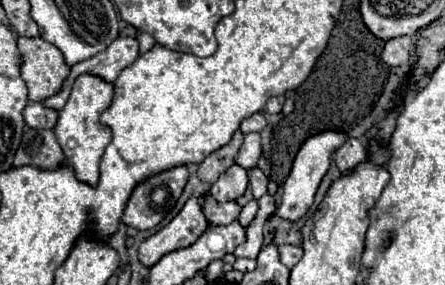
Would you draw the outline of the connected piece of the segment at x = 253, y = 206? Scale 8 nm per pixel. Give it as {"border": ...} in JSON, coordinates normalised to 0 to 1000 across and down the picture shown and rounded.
{"border":[[[573,698],[562,705],[553,723],[548,723],[539,744],[539,754],[535,761],[535,772],[539,786],[546,796],[555,796],[571,758],[575,754],[575,744],[580,740],[580,712]]]}

